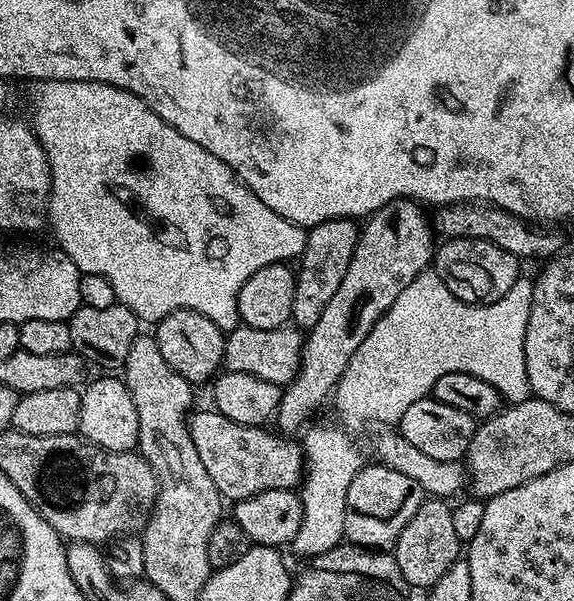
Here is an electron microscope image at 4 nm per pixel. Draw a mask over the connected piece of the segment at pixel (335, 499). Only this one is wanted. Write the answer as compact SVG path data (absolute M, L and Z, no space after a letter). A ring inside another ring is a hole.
M429 269L423 271L418 277L414 277L414 281L410 281L410 285L406 285L406 289L402 289L402 293L398 293L398 301L394 301L394 305L390 305L388 312L376 322L374 329L370 329L366 341L362 341L362 345L358 345L354 357L350 357L350 365L346 365L342 377L336 382L334 403L336 399L336 419L340 423L324 423L321 427L309 426L307 428L307 431L309 430L308 436L302 439L304 478L298 494L302 501L304 520L301 527L298 528L298 533L292 539L290 544L291 550L294 549L298 554L305 555L305 557L311 557L318 553L326 553L326 549L334 549L334 545L342 542L345 538L344 514L346 513L346 493L350 489L350 481L354 481L354 477L366 463L366 459L360 456L360 447L356 444L356 435L362 434L371 423L388 423L384 425L399 424L402 413L406 413L406 409L410 409L410 405L414 405L414 401L427 399L431 396L432 386L434 385L434 381L438 381L438 377L442 377L446 373L470 373L474 377L482 377L482 381L490 381L490 385L494 385L494 389L498 389L501 400L507 401L509 404L521 403L530 398L532 395L532 386L526 377L524 342L526 341L526 321L530 317L530 305L532 304L532 284L533 280L531 278L521 277L516 280L516 284L498 301L494 301L493 303L467 303L458 297L454 297L454 293L450 293L450 289L446 289L446 285L440 279L439 275L436 274L435 270Z

